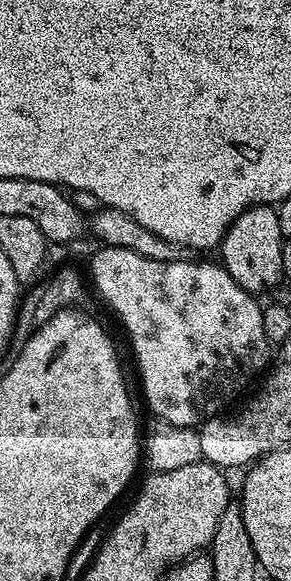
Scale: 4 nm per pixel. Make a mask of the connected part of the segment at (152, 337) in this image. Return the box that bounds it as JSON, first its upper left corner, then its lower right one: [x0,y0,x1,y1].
[89,245,269,426]

